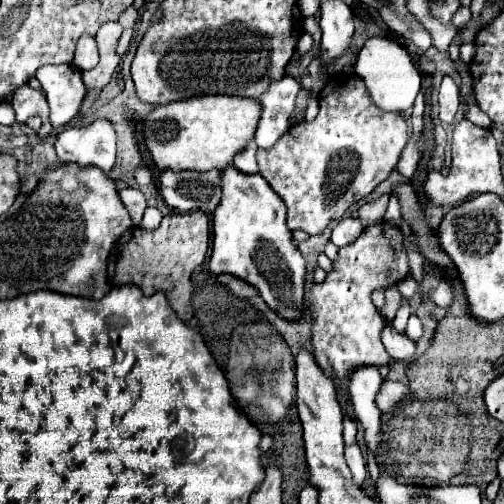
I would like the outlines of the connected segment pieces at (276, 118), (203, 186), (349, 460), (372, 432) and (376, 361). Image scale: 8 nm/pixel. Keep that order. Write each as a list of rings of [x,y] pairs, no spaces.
[[[284,76],[276,80],[276,84],[270,84],[268,92],[260,96],[262,116],[258,120],[258,128],[254,134],[254,140],[260,148],[272,148],[276,140],[288,132],[290,124],[288,118],[296,108],[296,96],[300,92],[300,84],[292,76]]]
[[[164,170],[160,174],[160,194],[166,200],[166,204],[176,212],[202,210],[206,214],[212,214],[222,196],[220,176],[222,170],[210,172]]]
[[[354,442],[354,444],[346,446],[344,456],[346,456],[346,464],[350,466],[350,470],[354,474],[354,480],[358,484],[362,484],[366,480],[366,460],[364,460],[364,452],[362,452],[360,444]]]
[[[360,368],[356,376],[348,376],[348,382],[350,382],[348,392],[350,392],[350,402],[354,406],[354,414],[360,426],[364,428],[364,438],[370,454],[376,456],[376,450],[380,446],[382,424],[380,424],[380,410],[376,408],[374,396],[380,390],[382,376],[378,368]]]
[[[380,222],[380,224],[374,224],[374,226],[370,226],[370,228],[366,228],[364,230],[364,234],[356,240],[356,242],[352,242],[350,246],[344,246],[344,248],[340,248],[340,256],[338,256],[338,260],[334,262],[334,268],[332,268],[332,272],[328,272],[326,274],[326,280],[322,282],[322,284],[312,284],[312,290],[308,292],[308,302],[310,302],[310,312],[314,314],[314,320],[312,320],[312,344],[314,344],[314,356],[316,356],[316,362],[318,362],[318,366],[322,368],[322,372],[326,374],[326,376],[348,376],[354,368],[358,368],[360,364],[372,364],[372,366],[384,366],[384,364],[388,364],[390,362],[390,356],[388,356],[388,352],[384,350],[384,346],[382,346],[382,340],[380,340],[380,332],[382,332],[382,328],[386,326],[386,320],[380,316],[380,312],[376,310],[376,306],[372,304],[372,300],[370,300],[370,294],[374,292],[374,290],[378,290],[378,288],[388,288],[388,286],[394,286],[396,282],[400,282],[402,278],[406,278],[408,276],[408,272],[410,272],[410,266],[408,266],[408,256],[406,256],[406,248],[408,246],[414,246],[416,250],[418,250],[418,246],[416,246],[416,236],[414,234],[410,234],[410,236],[402,236],[402,230],[398,230],[398,228],[394,228],[394,226],[390,226],[390,224],[386,224],[386,222]]]

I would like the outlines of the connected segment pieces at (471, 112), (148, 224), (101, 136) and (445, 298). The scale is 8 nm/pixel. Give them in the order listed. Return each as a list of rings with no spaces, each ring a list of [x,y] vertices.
[[[470,106],[470,108],[468,108],[468,112],[466,112],[466,120],[470,120],[470,122],[476,124],[476,126],[482,126],[482,128],[490,128],[490,126],[492,126],[490,118],[488,118],[478,106]]]
[[[146,208],[146,212],[144,212],[144,218],[142,218],[142,224],[140,224],[140,228],[144,228],[144,230],[158,228],[158,226],[160,226],[160,220],[162,220],[162,212],[160,212],[158,208]]]
[[[108,120],[90,126],[70,126],[58,134],[54,144],[60,164],[78,164],[80,168],[98,166],[110,172],[116,158],[116,134]]]
[[[440,280],[438,288],[428,292],[428,298],[430,298],[434,304],[446,308],[446,306],[452,302],[452,286],[450,286],[450,282],[448,282],[448,280]]]

